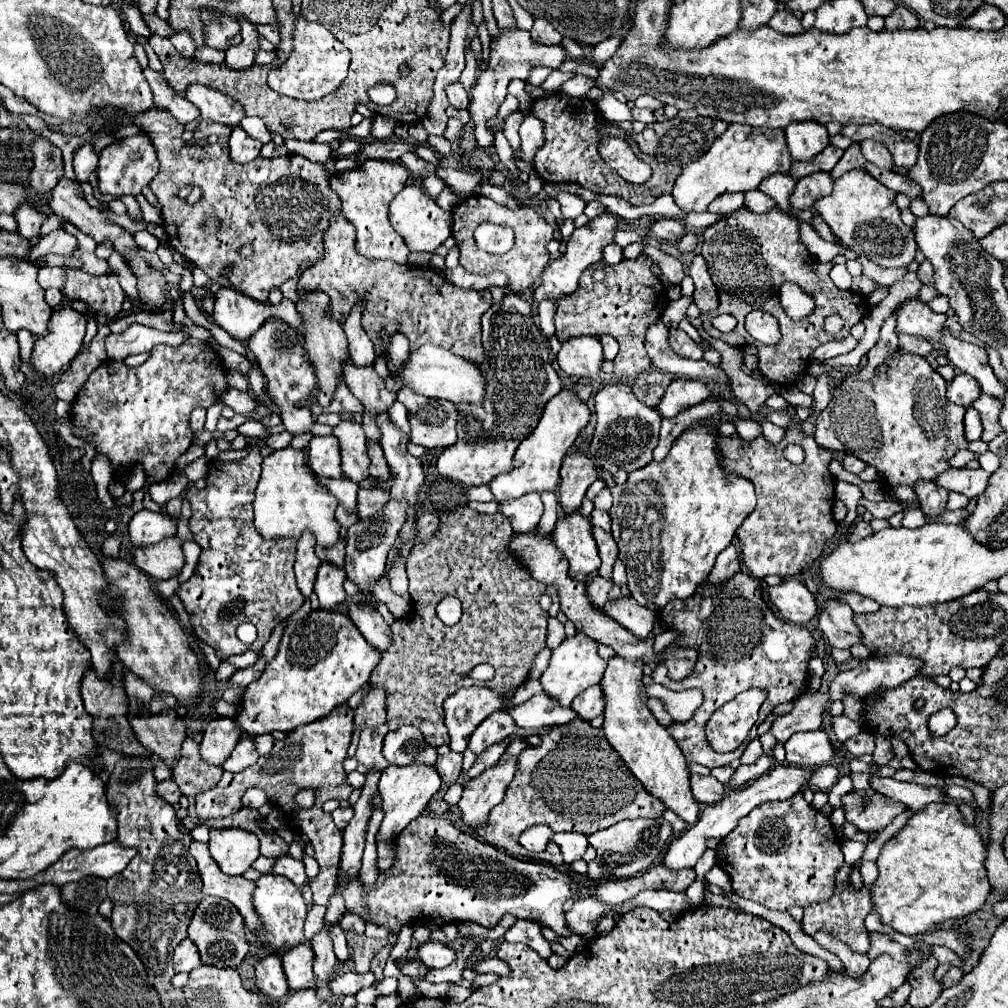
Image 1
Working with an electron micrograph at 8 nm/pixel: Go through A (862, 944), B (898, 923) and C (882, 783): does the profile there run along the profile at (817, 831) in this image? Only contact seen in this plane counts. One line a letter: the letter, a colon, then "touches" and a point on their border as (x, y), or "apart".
A: touches (834, 889)
B: apart
C: apart

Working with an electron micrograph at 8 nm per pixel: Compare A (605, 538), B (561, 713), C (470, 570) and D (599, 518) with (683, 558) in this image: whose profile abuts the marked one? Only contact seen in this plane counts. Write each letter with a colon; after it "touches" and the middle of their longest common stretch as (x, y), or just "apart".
A: touches (616, 543)
B: apart
C: apart
D: touches (610, 521)

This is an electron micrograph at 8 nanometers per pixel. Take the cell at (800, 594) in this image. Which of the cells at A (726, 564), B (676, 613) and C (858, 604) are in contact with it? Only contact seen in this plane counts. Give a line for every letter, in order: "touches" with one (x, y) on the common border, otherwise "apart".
A: apart
B: touches (793, 623)
C: apart

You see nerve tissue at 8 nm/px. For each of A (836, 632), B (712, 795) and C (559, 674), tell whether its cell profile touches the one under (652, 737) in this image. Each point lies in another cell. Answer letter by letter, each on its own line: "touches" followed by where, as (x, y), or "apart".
A: apart
B: touches (691, 792)
C: touches (604, 671)

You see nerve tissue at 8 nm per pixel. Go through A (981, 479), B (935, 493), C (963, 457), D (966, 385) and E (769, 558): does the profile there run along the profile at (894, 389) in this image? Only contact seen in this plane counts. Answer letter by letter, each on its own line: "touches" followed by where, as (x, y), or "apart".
A: touches (942, 474)
B: touches (924, 480)
C: touches (955, 454)
D: touches (950, 400)
E: touches (821, 446)

